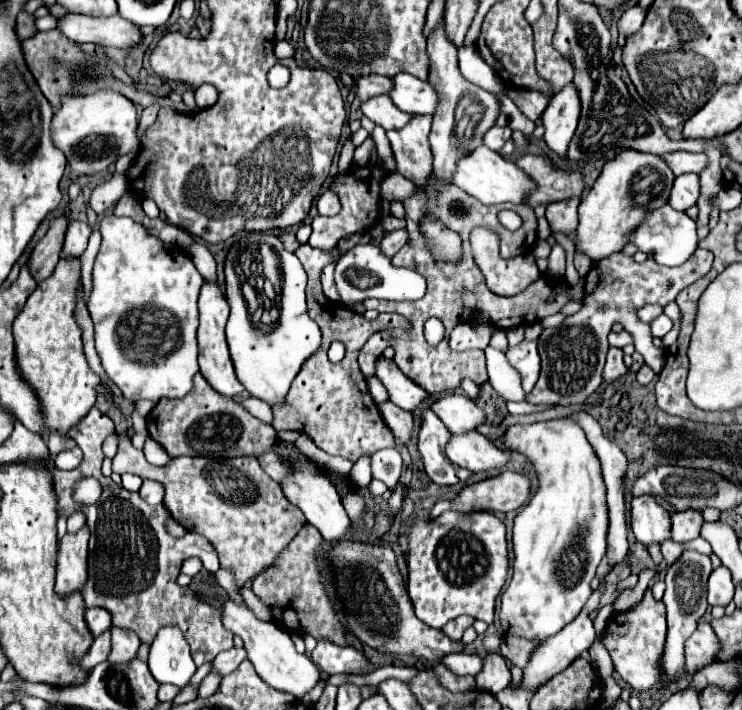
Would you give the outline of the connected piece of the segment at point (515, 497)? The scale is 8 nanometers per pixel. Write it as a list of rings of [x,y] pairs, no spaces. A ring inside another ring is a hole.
[[[503,471],[497,477],[489,477],[485,481],[473,483],[461,489],[459,497],[453,501],[437,501],[431,509],[431,519],[439,517],[447,509],[457,511],[515,511],[519,509],[531,493],[531,481],[523,473]]]

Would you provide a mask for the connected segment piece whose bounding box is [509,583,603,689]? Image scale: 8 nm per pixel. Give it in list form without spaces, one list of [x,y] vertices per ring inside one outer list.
[[[601,583],[601,587],[599,587],[597,591],[593,591],[593,595],[589,597],[587,605],[585,605],[583,611],[577,615],[575,621],[571,621],[567,627],[563,627],[557,635],[553,635],[553,637],[549,637],[549,639],[545,639],[545,641],[541,641],[541,643],[537,645],[537,649],[535,649],[535,653],[531,655],[527,667],[523,669],[523,679],[521,679],[519,683],[511,683],[511,685],[509,685],[511,689],[537,689],[539,685],[543,685],[545,681],[549,681],[553,675],[565,671],[583,651],[587,651],[587,649],[593,645],[593,641],[597,639],[597,633],[595,633],[593,621],[589,619],[589,613],[591,613],[593,609],[597,609],[601,591],[603,591],[603,583]]]

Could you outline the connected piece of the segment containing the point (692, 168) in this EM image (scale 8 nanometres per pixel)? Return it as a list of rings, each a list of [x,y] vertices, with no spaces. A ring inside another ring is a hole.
[[[675,151],[663,155],[665,163],[671,167],[675,175],[683,173],[695,173],[699,175],[707,167],[707,155],[705,153],[685,153],[685,151]]]

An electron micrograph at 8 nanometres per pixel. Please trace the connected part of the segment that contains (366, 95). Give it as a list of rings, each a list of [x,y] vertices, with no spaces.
[[[363,75],[357,79],[357,85],[355,85],[355,95],[365,101],[365,99],[371,99],[375,95],[381,95],[381,93],[387,93],[391,89],[391,79],[389,77],[383,77],[383,75]]]

